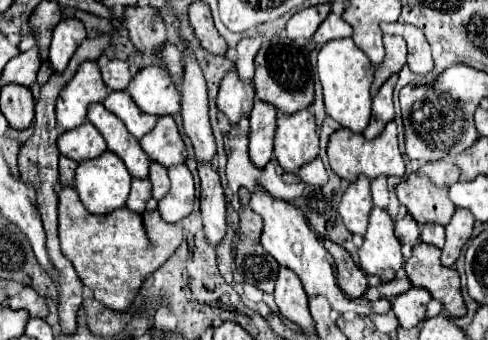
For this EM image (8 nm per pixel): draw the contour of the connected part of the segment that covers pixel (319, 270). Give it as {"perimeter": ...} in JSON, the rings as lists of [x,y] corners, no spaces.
{"perimeter":[[[253,192],[251,194],[251,208],[265,222],[263,234],[261,234],[261,246],[279,262],[279,266],[293,270],[301,278],[303,288],[305,288],[309,298],[325,296],[331,304],[331,310],[335,310],[339,314],[355,312],[355,314],[361,314],[361,316],[369,316],[373,312],[389,312],[391,304],[387,300],[369,302],[365,298],[351,298],[337,286],[333,256],[323,248],[319,236],[309,228],[303,212],[299,208],[295,208],[293,204],[283,202],[283,200],[275,200],[267,192]]]}

